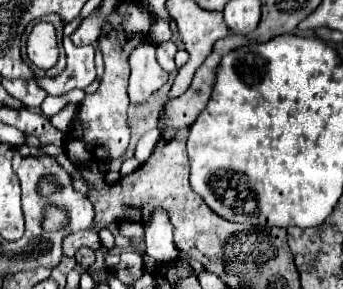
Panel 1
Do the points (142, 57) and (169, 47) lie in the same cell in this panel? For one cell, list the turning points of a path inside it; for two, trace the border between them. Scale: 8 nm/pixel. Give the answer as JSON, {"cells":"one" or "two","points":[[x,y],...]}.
{"cells":"two","points":[[158,45],[156,47],[157,60],[159,61],[159,64],[165,69],[165,71],[169,73]]}

